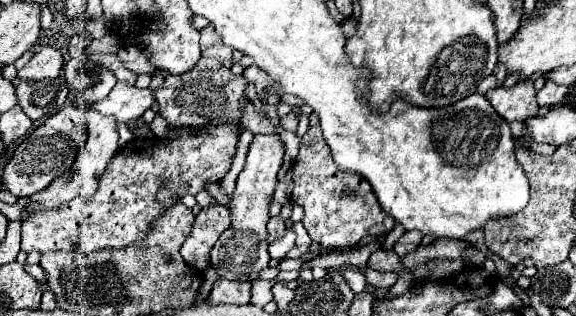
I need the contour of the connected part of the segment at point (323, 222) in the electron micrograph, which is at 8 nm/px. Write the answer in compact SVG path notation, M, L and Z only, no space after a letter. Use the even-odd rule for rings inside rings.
M315 113L309 115L309 129L301 137L299 155L293 163L291 199L305 209L303 225L321 249L347 249L357 245L365 235L389 233L395 227L395 219L381 209L371 185L361 175L337 169Z

